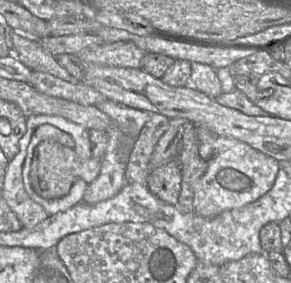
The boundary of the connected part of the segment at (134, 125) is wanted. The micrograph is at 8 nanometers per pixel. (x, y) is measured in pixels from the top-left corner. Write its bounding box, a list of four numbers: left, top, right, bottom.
[83,100,152,204]

